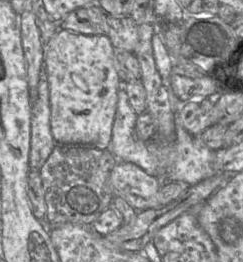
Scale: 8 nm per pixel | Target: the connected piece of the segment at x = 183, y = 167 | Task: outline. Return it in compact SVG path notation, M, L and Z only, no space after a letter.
M156 32L152 37L152 48L156 68L161 76L162 83L169 94L169 101L174 113L175 137L169 143L159 143L158 141L143 142L136 137L135 124L138 115L129 103L129 98L123 86L118 91L118 102L112 129L110 150L119 162L130 162L147 174L159 177L166 181L183 182L189 186L217 175L216 158L214 151L210 150L199 140L199 136L192 136L181 125L179 112L182 102L174 93L171 86L171 70L173 58L169 54L160 32Z

